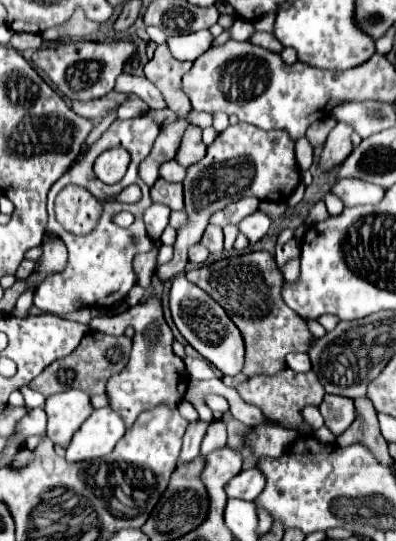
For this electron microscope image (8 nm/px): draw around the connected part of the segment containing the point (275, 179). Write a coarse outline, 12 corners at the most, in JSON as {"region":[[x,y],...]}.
{"region":[[229,125],[187,167],[187,221],[167,281],[215,211],[243,197],[285,203],[299,185],[285,131]]}

